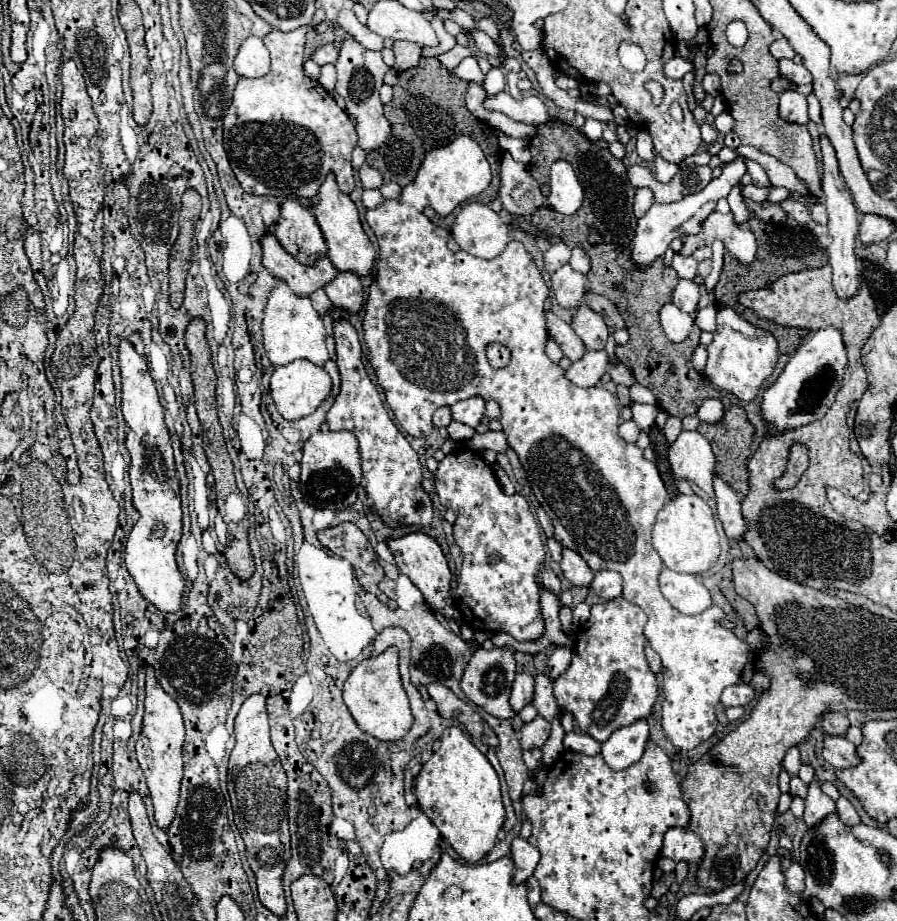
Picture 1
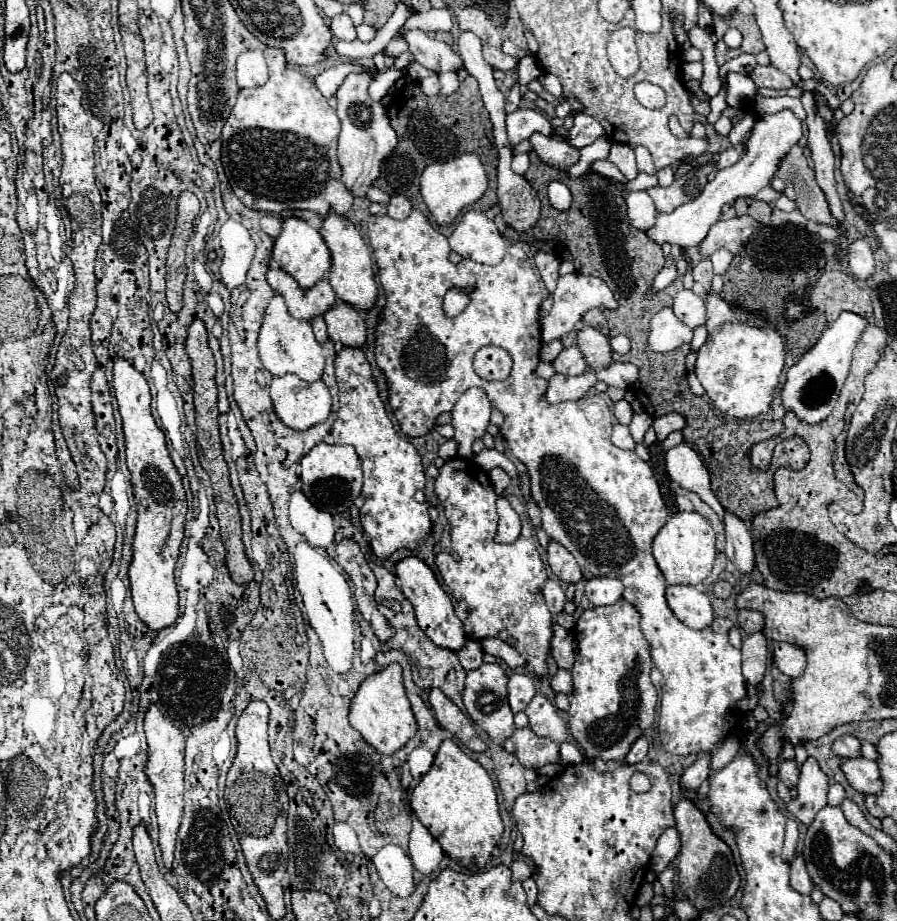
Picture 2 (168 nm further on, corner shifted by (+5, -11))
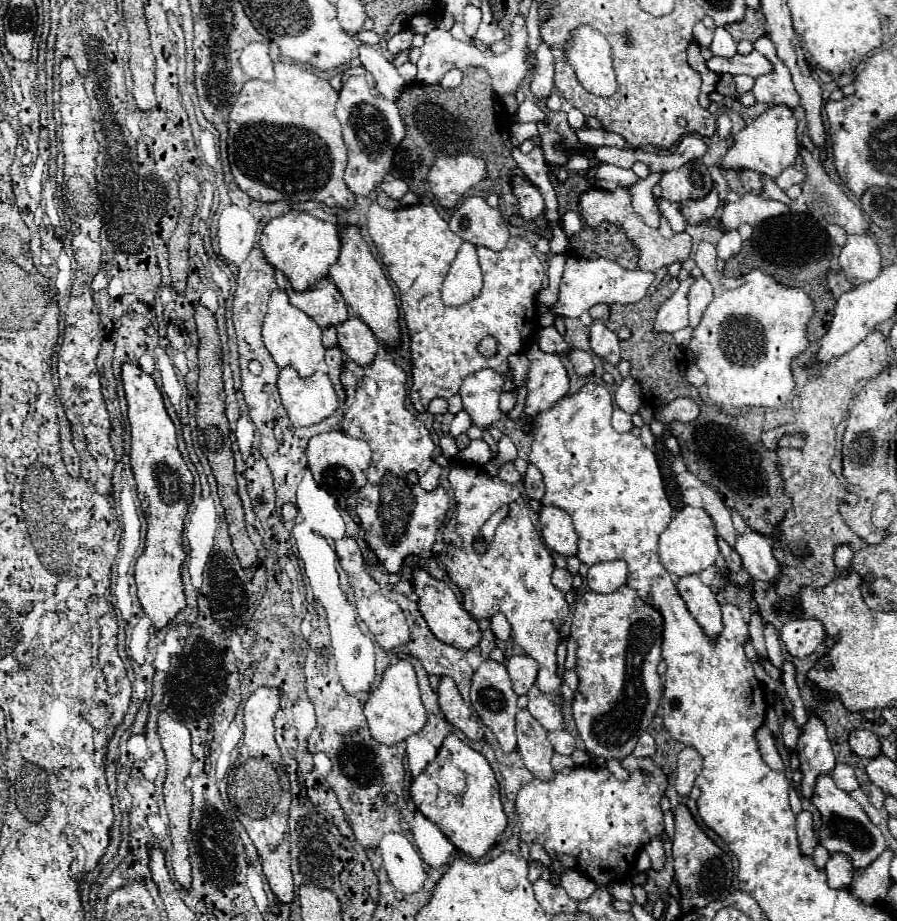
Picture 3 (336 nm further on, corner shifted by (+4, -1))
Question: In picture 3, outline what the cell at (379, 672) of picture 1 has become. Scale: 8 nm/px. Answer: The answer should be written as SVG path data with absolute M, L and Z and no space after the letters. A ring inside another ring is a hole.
M401 659L385 669L381 685L371 691L365 703L365 717L369 721L371 737L383 745L397 745L425 727L427 719L425 719L425 707L419 697L417 675L407 659Z

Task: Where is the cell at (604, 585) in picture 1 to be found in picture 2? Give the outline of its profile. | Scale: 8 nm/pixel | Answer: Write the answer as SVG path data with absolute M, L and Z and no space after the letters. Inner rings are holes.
M594 577L586 583L586 597L592 605L612 605L622 597L622 583L614 577Z

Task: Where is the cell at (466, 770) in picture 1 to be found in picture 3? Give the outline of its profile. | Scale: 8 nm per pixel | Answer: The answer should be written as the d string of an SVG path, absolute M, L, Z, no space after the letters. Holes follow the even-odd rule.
M455 733L445 737L437 757L419 777L413 779L411 799L417 809L431 819L459 851L475 859L483 857L507 827L493 769L479 751L465 745Z

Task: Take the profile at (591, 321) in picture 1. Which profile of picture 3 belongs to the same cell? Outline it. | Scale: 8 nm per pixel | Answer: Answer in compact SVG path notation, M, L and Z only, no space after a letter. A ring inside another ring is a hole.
M595 321L591 327L591 349L595 355L599 355L601 359L605 359L611 365L619 365L621 357L619 357L619 337L615 331L607 329L603 323Z

